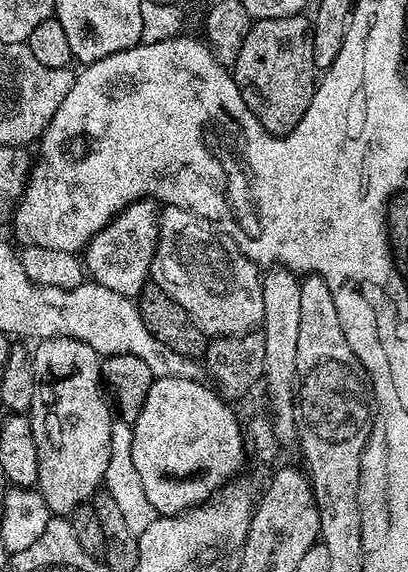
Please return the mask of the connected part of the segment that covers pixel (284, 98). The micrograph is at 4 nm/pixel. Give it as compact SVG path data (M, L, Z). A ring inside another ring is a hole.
M307 16L266 17L253 20L234 66L236 86L246 107L268 133L289 133L302 119L318 84L312 50L312 23Z

